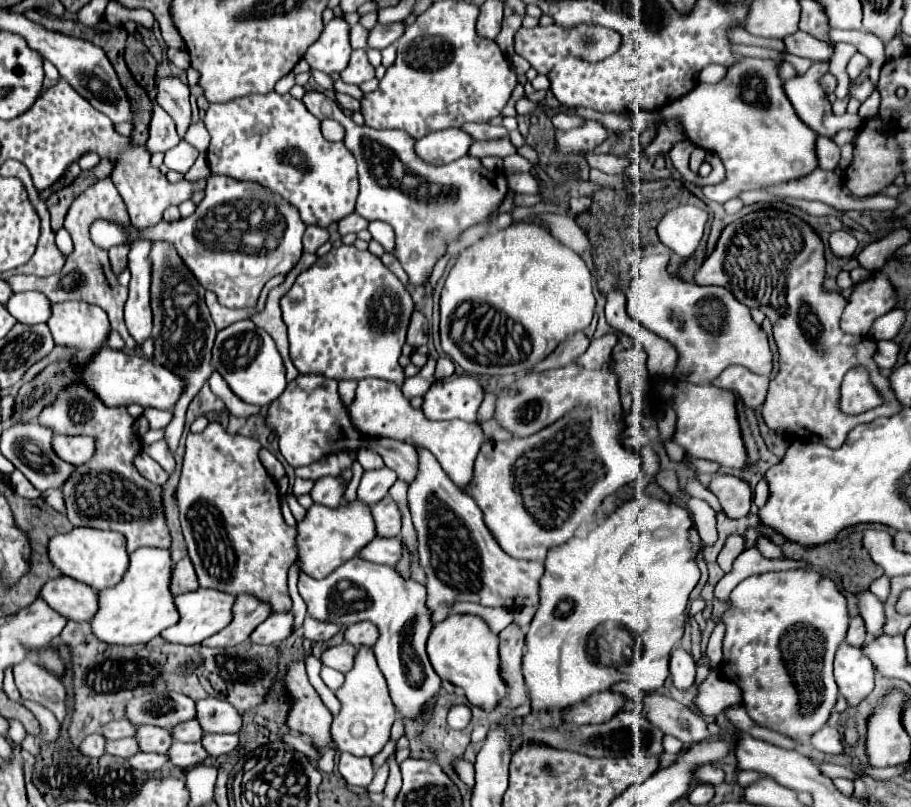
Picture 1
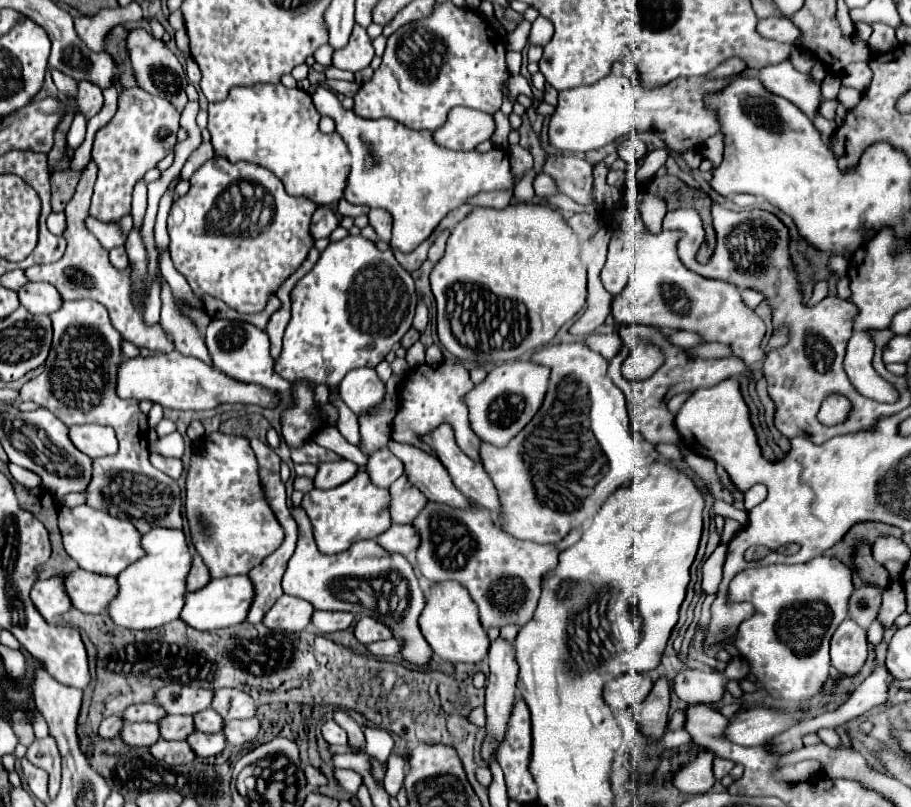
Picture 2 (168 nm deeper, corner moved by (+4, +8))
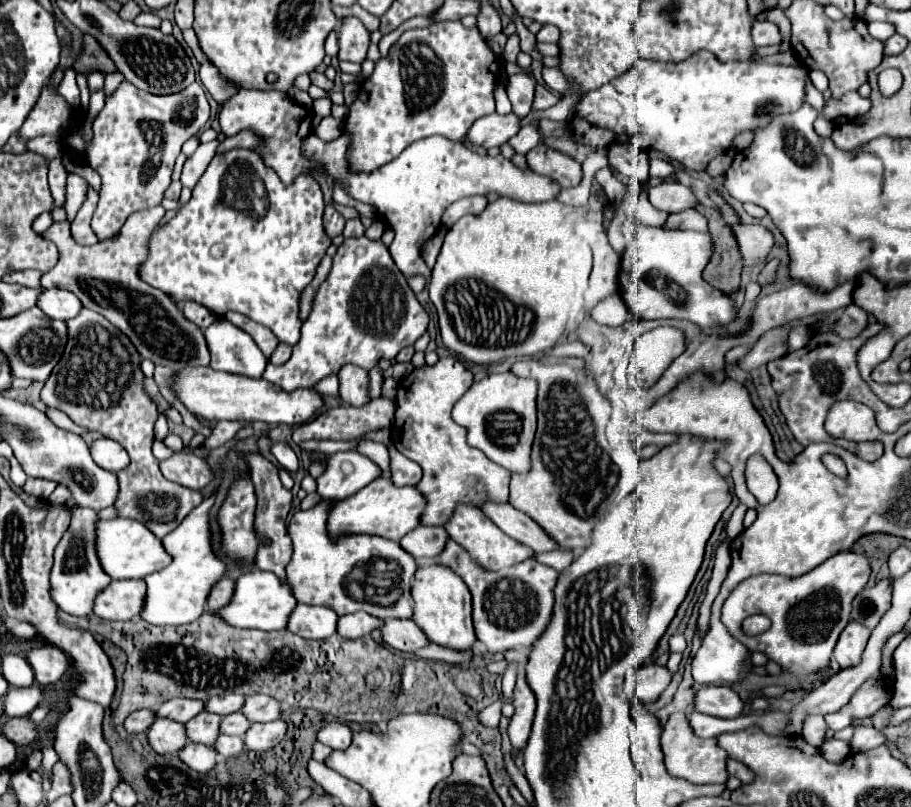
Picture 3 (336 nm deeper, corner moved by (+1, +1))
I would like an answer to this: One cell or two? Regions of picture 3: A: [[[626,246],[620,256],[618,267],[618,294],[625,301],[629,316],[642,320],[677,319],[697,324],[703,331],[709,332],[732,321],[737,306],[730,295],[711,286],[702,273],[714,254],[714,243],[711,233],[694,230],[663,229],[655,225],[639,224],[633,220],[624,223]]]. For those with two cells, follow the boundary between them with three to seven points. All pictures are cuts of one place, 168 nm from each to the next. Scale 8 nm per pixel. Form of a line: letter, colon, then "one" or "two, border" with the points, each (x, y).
A: one

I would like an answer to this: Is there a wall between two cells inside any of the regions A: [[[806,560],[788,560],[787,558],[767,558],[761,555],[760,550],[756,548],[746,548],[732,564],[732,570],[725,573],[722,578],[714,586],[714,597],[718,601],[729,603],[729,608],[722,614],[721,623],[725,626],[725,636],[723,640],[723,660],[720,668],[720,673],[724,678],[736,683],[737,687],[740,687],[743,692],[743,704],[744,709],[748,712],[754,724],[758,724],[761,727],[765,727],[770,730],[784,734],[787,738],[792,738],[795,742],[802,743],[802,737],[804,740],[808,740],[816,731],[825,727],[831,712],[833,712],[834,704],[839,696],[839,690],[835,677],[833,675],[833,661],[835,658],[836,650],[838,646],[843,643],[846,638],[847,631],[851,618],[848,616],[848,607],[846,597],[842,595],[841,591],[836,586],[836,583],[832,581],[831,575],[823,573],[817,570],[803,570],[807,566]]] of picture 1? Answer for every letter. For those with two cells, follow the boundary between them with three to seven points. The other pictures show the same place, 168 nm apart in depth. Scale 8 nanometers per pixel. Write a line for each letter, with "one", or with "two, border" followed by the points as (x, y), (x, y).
A: two, border (802, 568), (752, 574), (744, 578), (730, 592), (729, 602)

